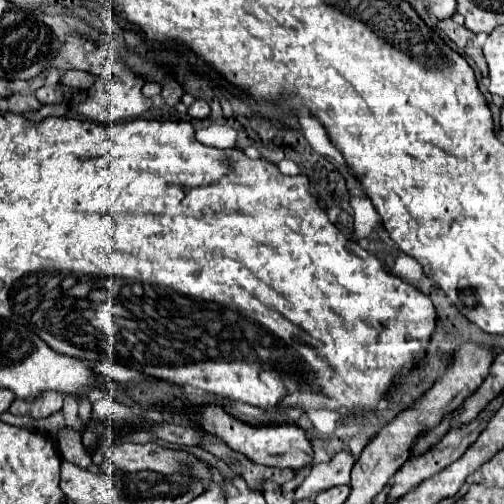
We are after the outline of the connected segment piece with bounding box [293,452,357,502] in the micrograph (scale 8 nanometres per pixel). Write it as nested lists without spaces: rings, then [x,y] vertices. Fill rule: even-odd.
[[[339,452],[335,454],[329,462],[321,462],[315,464],[303,478],[301,486],[295,490],[293,500],[307,500],[311,496],[321,494],[323,490],[331,488],[331,486],[339,486],[339,484],[349,484],[349,472],[355,464],[355,456],[351,456],[349,452]]]

